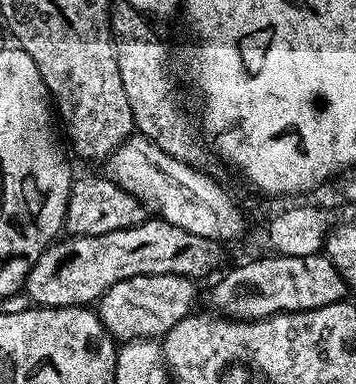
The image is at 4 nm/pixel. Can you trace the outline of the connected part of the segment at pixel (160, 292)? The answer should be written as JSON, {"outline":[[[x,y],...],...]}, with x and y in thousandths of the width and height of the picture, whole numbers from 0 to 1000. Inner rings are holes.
{"outline":[[[506,714],[374,719],[317,740],[278,776],[272,815],[289,852],[337,893],[382,885],[447,885],[480,862],[486,844],[539,815],[548,792],[551,727]]]}

